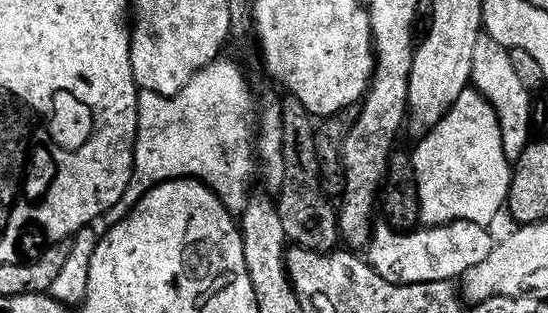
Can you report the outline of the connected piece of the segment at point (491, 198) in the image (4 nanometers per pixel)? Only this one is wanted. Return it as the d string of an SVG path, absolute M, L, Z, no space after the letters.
M467 88L460 96L460 100L456 100L456 104L444 116L444 120L439 126L435 126L429 134L421 139L422 142L414 150L414 163L412 169L418 178L418 191L420 192L420 208L422 209L422 222L426 226L446 226L449 222L475 222L484 227L491 225L490 221L497 216L498 213L503 213L504 207L507 205L510 196L510 180L512 177L512 164L504 156L504 140L500 132L500 124L496 112L492 108L490 101L480 91L473 88Z

